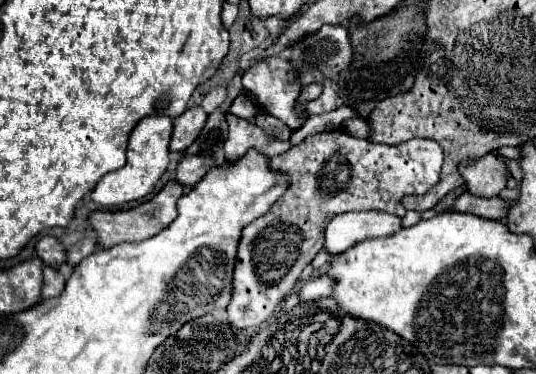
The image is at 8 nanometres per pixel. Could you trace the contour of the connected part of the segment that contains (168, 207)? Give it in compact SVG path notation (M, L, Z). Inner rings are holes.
M170 180L150 202L138 204L138 208L132 210L118 210L118 212L94 212L90 216L90 224L92 228L98 232L98 242L102 248L112 248L116 244L122 242L138 242L138 240L146 240L154 234L158 234L162 228L168 228L174 218L178 216L176 210L176 202L178 198L184 194L184 186L176 180Z

